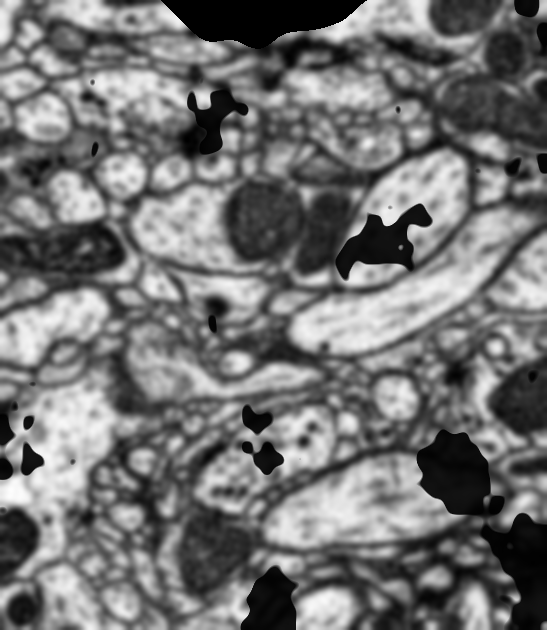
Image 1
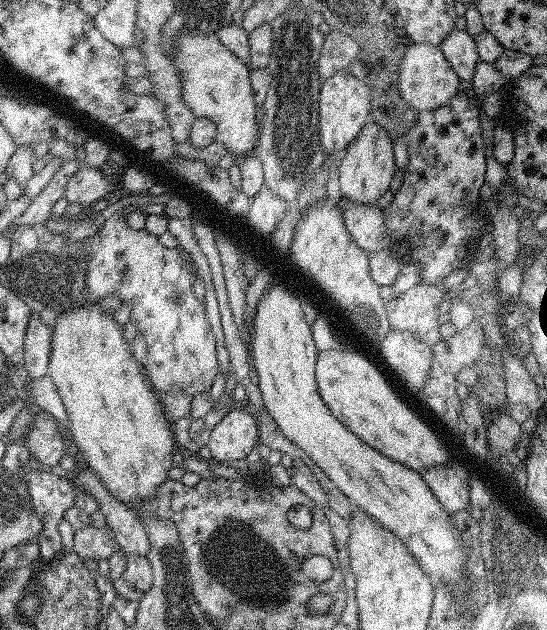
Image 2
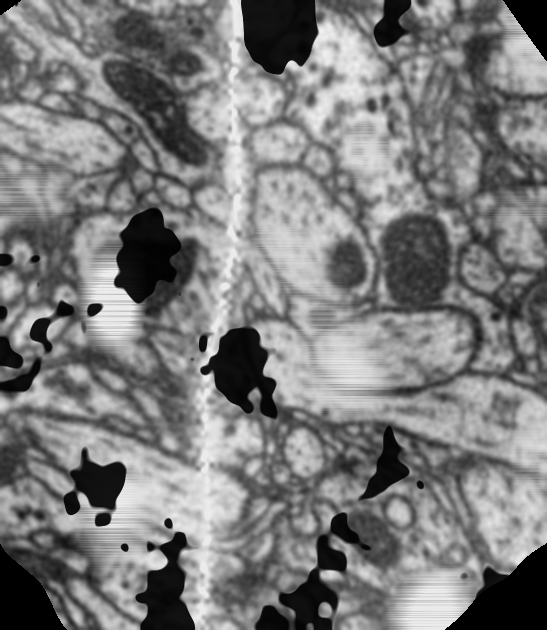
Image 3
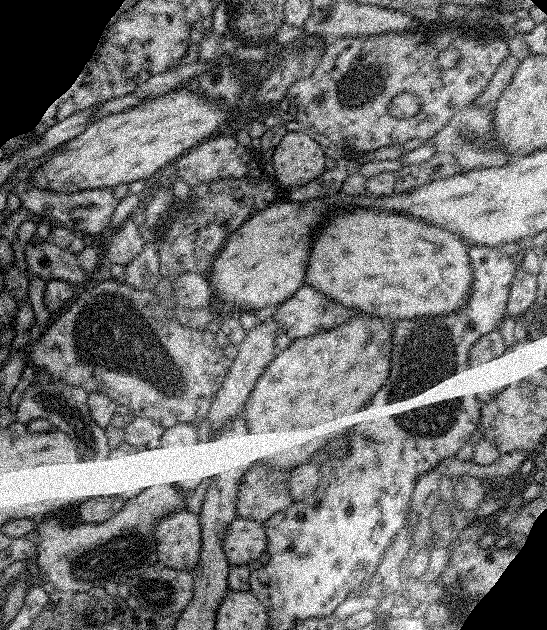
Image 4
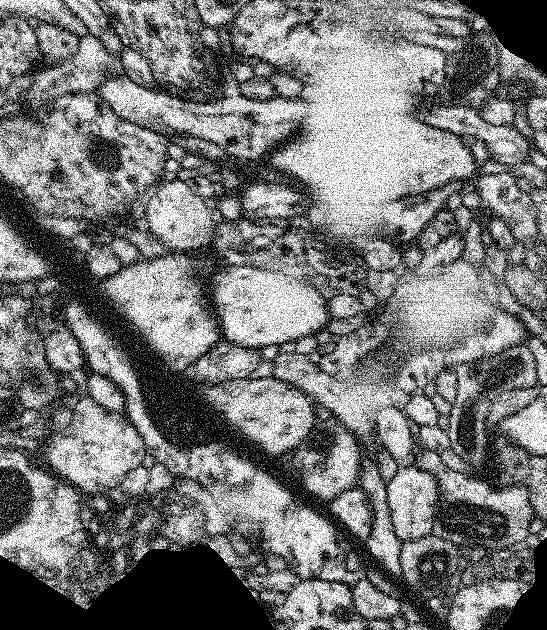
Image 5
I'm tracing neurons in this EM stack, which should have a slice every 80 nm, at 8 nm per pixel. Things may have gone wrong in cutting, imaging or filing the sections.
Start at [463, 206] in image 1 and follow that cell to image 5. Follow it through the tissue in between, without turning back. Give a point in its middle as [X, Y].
[147, 324]

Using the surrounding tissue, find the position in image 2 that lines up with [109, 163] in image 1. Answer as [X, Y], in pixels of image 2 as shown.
[382, 154]

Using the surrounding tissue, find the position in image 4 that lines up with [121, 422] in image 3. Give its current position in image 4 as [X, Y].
[123, 187]

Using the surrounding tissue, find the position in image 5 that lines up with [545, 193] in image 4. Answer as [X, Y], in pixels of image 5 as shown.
[8, 247]

